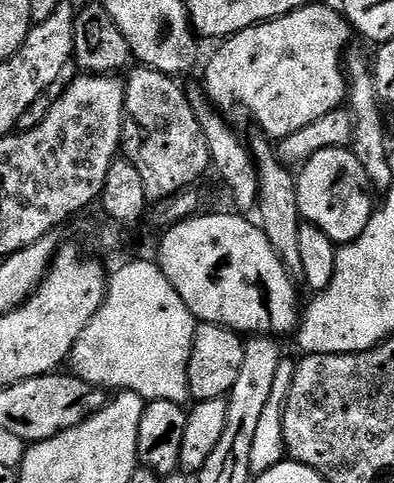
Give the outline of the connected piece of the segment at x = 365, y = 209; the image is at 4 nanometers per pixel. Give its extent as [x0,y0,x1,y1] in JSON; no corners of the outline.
[296,148,374,246]

